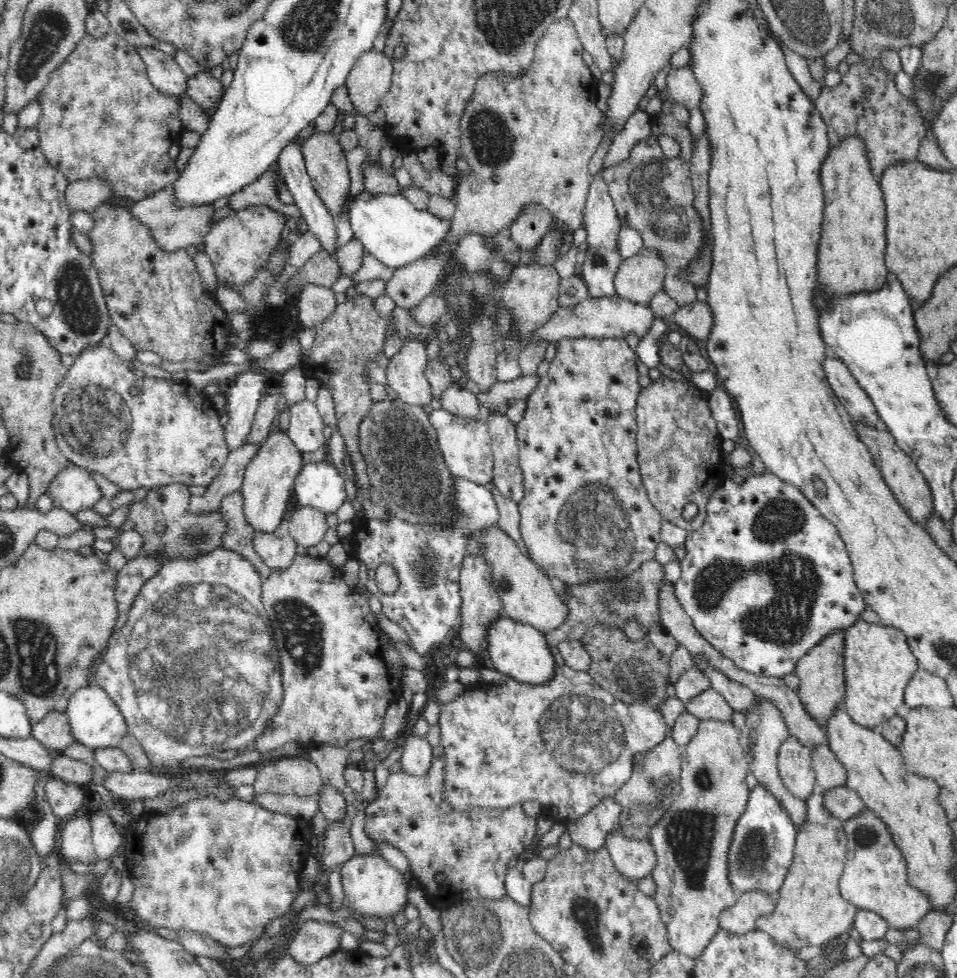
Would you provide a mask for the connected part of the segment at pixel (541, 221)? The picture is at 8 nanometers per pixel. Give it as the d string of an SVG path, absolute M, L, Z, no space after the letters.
M532 205L522 210L514 224L508 228L508 233L520 250L531 250L540 244L542 236L553 224L553 217L546 209Z

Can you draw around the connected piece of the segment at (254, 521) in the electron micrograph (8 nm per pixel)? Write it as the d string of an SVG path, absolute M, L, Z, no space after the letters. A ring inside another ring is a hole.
M274 432L269 434L258 445L258 452L251 458L251 462L246 466L245 475L242 478L242 502L246 521L256 532L274 532L280 522L282 522L284 512L290 496L294 482L300 468L304 462L302 452L294 445L294 441L289 438L289 434L284 432Z

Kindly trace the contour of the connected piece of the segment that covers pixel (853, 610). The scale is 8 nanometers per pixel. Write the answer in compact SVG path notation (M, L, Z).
M768 467L764 470L764 474L750 474L748 478L744 478L742 484L736 484L726 477L722 484L711 492L702 513L706 522L703 522L698 530L687 532L686 555L679 560L681 577L673 584L673 593L698 632L712 646L716 647L716 650L722 652L726 658L730 658L738 669L755 675L783 679L787 674L792 674L797 670L801 658L806 656L806 653L817 645L826 634L830 634L836 629L848 630L857 620L860 620L858 616L864 611L866 602L853 579L853 566L846 552L844 541L834 524L822 516L822 513L814 507L810 499L807 499L797 486L782 481Z

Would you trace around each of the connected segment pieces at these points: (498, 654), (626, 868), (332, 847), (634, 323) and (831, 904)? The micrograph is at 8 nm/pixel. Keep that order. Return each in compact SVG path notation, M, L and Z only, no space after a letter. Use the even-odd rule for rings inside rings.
M502 614L497 622L494 622L494 625L486 631L488 631L488 634L486 634L488 648L486 650L496 671L514 681L525 682L525 684L542 685L554 678L557 668L556 662L550 651L550 644L539 630Z
M619 827L610 830L605 838L605 845L624 878L638 883L652 874L657 856L650 838L626 837Z
M348 805L346 806L346 816L344 816L342 820L336 820L336 822L329 821L328 826L326 826L325 840L320 856L320 864L322 864L324 874L328 874L328 872L332 872L332 870L339 872L344 863L354 856L354 845L350 837L350 826L355 812L356 809L354 809L354 806Z
M616 294L611 297L586 297L581 303L573 307L558 307L552 312L551 317L538 330L530 336L530 342L534 340L548 340L548 342L560 342L564 338L614 338L626 336L634 332L640 339L647 333L652 321L658 318L652 309Z
M815 789L805 801L806 816L802 818L801 826L796 826L795 847L793 858L788 868L788 874L784 878L780 892L775 896L775 910L772 914L760 916L756 922L756 930L763 930L775 939L779 946L794 946L795 948L820 947L827 941L840 937L848 932L852 926L858 908L847 902L841 896L839 889L840 878L843 875L845 862L847 861L846 833L844 833L843 821L826 810L825 798L822 790Z

